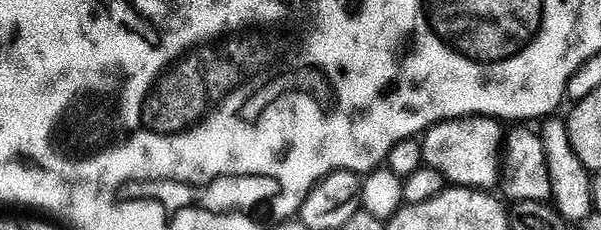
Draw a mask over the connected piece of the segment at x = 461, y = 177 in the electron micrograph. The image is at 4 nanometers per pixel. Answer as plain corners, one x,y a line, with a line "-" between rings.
468,116
464,119
453,118
450,122
436,122
422,135
423,161
437,172
441,172
448,183
456,187
490,191
490,186
498,187
501,182
501,155
505,150
505,130
499,126
502,125
496,119
486,116

